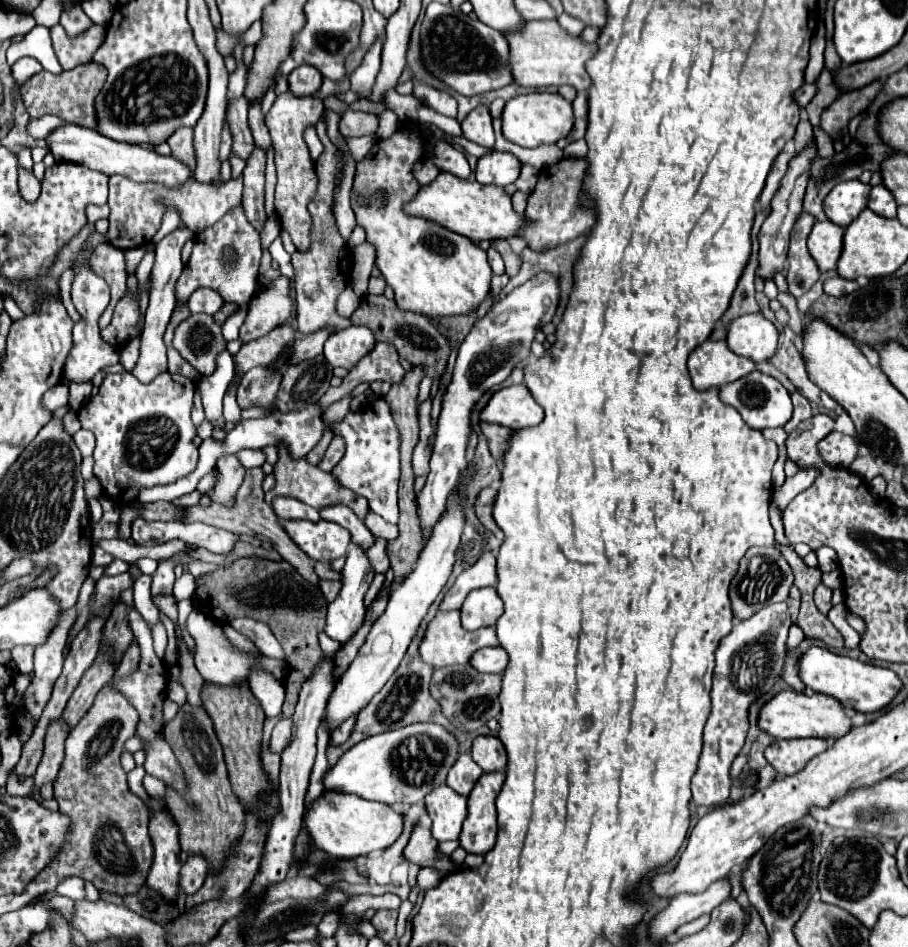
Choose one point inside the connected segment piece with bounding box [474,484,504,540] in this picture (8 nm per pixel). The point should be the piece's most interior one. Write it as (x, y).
(485, 501)

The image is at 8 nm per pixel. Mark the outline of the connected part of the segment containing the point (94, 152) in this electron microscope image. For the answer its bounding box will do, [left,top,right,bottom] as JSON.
[46,124,192,188]

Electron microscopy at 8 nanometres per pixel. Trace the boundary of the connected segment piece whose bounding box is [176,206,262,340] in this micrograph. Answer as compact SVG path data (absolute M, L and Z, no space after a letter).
M238 206L226 218L218 220L218 224L202 230L202 234L196 234L194 242L194 252L176 284L176 300L186 302L196 288L206 286L220 292L226 302L236 302L240 310L222 324L222 334L226 340L236 340L248 312L248 300L258 284L258 268L262 258L260 234L254 232L254 226L246 220L242 206Z

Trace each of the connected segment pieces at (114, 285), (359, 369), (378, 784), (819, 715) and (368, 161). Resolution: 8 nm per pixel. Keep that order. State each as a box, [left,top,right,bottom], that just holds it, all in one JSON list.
[[88,244,126,329],[320,342,404,410],[324,722,458,804],[760,690,852,740],[350,124,492,320]]

